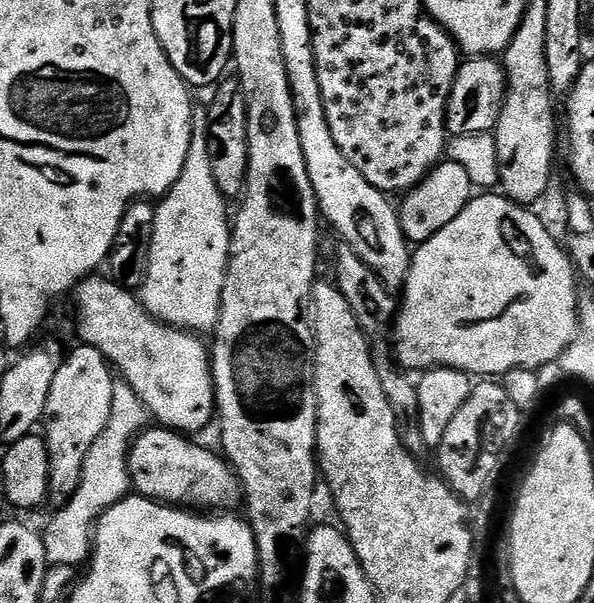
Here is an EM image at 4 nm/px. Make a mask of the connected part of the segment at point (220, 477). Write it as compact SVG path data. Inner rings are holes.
M169 428L150 429L143 429L130 443L128 468L135 495L151 498L153 502L164 502L182 508L205 508L210 512L230 512L235 509L233 506L237 502L239 505L238 476L225 457L197 446L194 440L179 431Z

